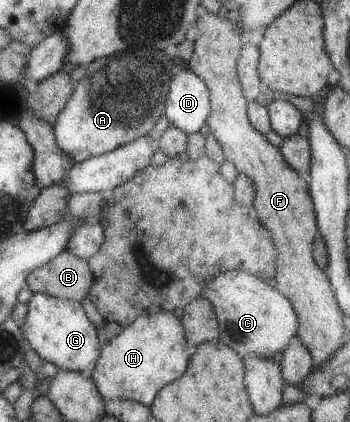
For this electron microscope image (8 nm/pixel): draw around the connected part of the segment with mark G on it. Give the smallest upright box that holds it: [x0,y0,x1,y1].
[21,292,100,373]

